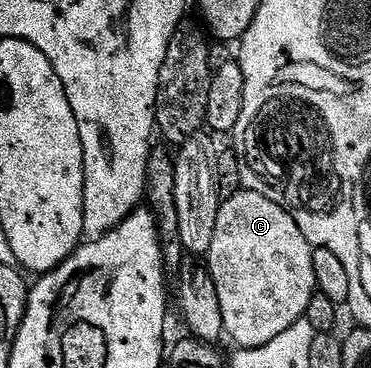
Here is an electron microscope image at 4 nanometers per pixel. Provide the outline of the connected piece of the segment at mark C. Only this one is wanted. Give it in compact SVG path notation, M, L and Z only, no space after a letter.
M242 187L233 197L220 202L218 224L214 227L214 239L210 242L210 251L206 254L206 264L210 275L214 275L214 287L218 287L218 303L222 307L224 332L227 340L233 341L233 346L241 349L257 349L270 343L270 339L278 339L278 335L282 335L282 331L294 327L294 323L301 321L306 307L310 307L310 299L318 292L314 275L314 259L312 258L313 248L313 245L306 239L306 235L302 235L298 223L294 223L290 211L286 211L278 203L266 199L266 195L258 195L258 191Z

